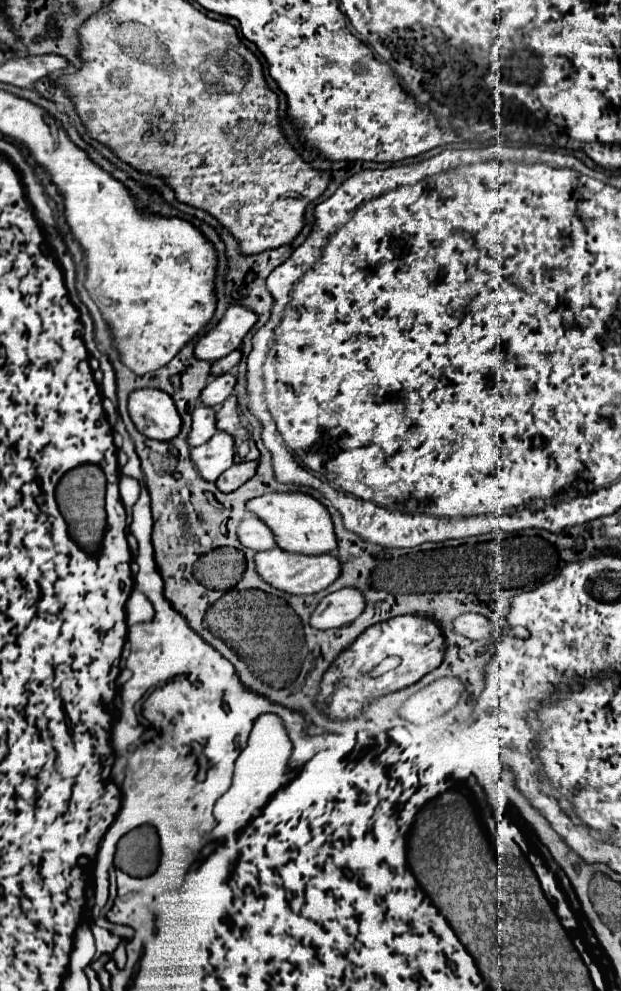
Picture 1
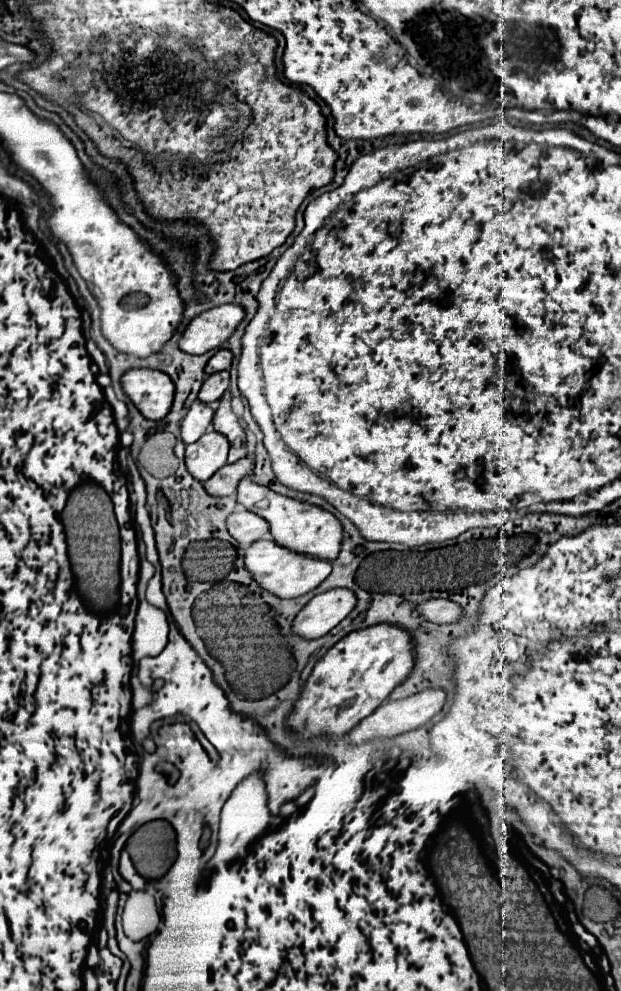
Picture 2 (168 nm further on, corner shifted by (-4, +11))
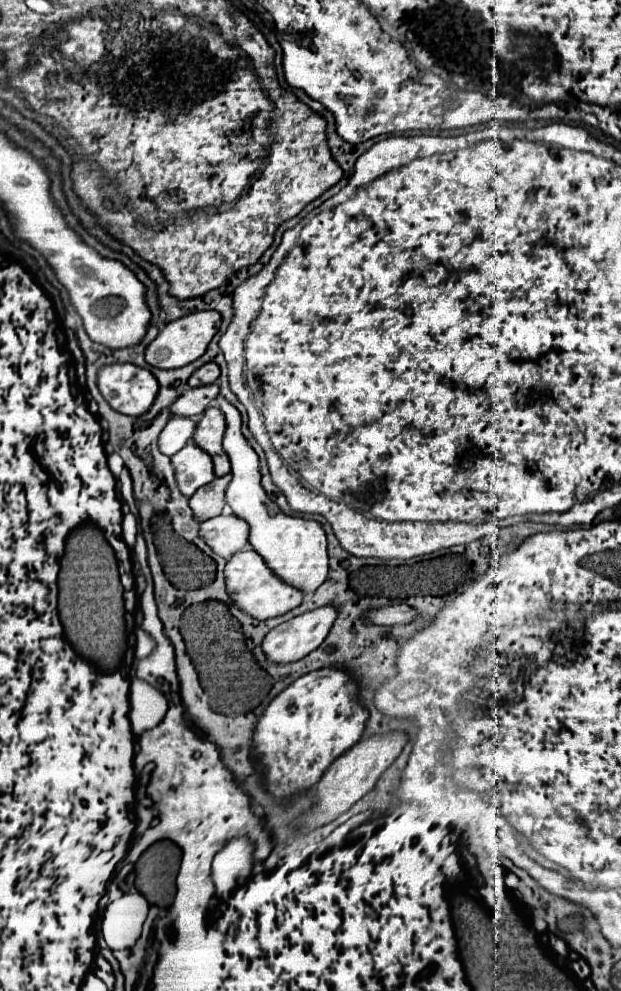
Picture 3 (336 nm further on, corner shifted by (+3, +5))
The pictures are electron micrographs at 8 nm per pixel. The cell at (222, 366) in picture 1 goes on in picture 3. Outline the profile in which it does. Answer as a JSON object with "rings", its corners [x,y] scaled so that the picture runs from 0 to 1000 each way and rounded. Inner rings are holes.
{"rings":[[[335,365],[335,367],[329,367],[325,371],[319,371],[319,373],[309,377],[309,381],[303,383],[303,387],[306,387],[306,390],[341,387],[341,385],[351,383],[351,379],[354,379],[354,369],[351,369],[348,365]]]}

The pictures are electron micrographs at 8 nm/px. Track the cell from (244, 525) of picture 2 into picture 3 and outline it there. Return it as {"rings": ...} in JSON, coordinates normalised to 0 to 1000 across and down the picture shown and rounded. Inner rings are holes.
{"rings":[[[370,519],[370,521],[345,521],[322,531],[322,541],[332,545],[332,549],[354,559],[357,563],[374,563],[380,557],[403,553],[403,531]]]}

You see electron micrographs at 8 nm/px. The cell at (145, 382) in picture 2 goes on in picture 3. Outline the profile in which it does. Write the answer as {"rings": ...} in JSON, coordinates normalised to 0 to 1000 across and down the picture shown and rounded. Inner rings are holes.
{"rings":[[[180,367],[164,371],[158,377],[158,390],[184,414],[216,422],[245,412],[258,394],[258,387],[242,373],[216,367]]]}

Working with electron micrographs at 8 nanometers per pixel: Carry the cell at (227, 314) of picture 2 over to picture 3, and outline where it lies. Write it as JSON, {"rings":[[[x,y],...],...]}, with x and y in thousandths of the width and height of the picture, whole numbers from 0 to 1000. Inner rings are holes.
{"rings":[[[338,313],[335,315],[312,315],[306,319],[271,325],[264,329],[264,333],[251,339],[251,343],[238,349],[235,365],[251,371],[293,371],[293,369],[312,365],[316,361],[322,361],[332,355],[338,343],[351,335],[354,327],[357,327],[354,315],[338,315]]]}

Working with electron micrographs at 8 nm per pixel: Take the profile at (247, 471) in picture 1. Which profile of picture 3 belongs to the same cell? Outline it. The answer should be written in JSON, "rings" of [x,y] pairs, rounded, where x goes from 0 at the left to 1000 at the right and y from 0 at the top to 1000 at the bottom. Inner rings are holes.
{"rings":[[[370,478],[357,482],[345,482],[338,488],[316,494],[316,498],[306,503],[306,513],[312,521],[325,527],[341,521],[351,521],[361,513],[361,496],[370,486]]]}

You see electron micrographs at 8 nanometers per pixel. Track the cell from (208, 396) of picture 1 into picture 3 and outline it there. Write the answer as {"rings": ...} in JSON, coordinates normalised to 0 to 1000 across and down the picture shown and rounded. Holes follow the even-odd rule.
{"rings":[[[335,387],[335,390],[322,390],[322,392],[303,392],[283,404],[283,408],[277,408],[277,418],[319,420],[319,418],[325,418],[335,412],[335,408],[351,398],[354,398],[354,390],[351,387]]]}

